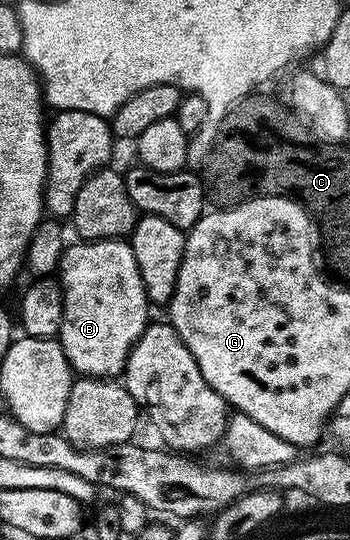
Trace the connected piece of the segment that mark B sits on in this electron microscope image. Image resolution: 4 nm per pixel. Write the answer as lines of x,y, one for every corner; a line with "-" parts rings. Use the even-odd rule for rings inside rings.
94,239
91,241
76,241
73,247
72,244
65,246
58,268
58,282
61,289
64,290
62,325
60,326
58,338
68,358
68,364
72,366
73,372
90,379
110,379
119,376
124,370
130,349
136,344
138,337
144,332
145,327
150,322
150,316
148,316
150,304
142,285
142,273
138,273
138,261
134,261
131,242
124,239

